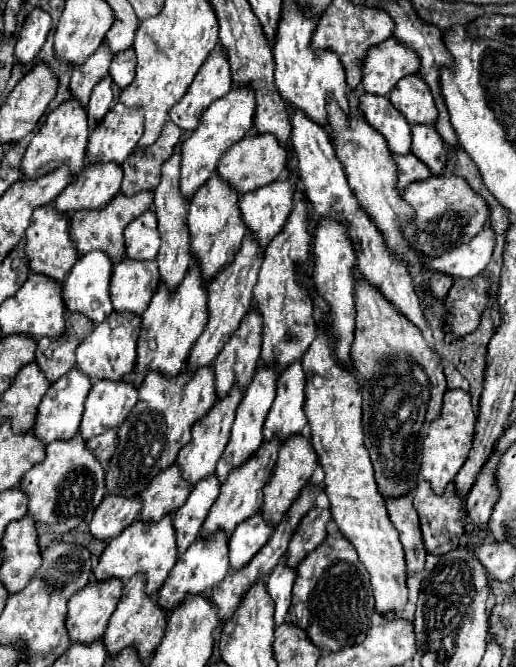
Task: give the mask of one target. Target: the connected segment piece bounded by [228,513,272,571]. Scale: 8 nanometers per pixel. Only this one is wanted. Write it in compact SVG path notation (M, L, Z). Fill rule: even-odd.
M260 513L252 515L250 519L246 519L244 523L240 523L236 527L236 531L230 537L228 543L228 561L230 561L230 569L238 571L244 565L248 565L248 561L264 547L264 543L270 539L272 529L270 525L266 525L266 521L262 519Z

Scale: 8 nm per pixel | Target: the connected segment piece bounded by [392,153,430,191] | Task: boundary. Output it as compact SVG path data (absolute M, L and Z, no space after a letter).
M412 153L408 155L392 155L396 167L398 167L398 181L396 181L396 187L402 191L406 189L410 183L414 181L424 181L430 177L430 169L418 161Z

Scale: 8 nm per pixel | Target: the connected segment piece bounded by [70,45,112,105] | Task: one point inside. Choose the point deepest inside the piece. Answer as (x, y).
(84, 77)

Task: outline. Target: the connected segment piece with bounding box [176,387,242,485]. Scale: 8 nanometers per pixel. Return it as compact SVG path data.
M234 387L232 393L228 393L228 397L224 397L222 401L218 401L218 403L194 425L190 445L186 445L184 449L180 449L178 459L176 459L176 465L178 465L178 469L180 469L180 475L184 477L186 483L196 485L196 483L202 481L204 477L214 475L216 463L218 463L218 459L222 457L222 451L224 451L226 443L228 443L230 427L232 427L234 413L236 413L236 407L238 407L240 399L242 399L242 393L240 393L238 387Z

